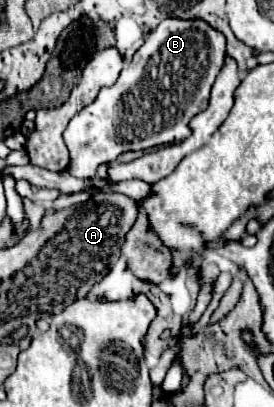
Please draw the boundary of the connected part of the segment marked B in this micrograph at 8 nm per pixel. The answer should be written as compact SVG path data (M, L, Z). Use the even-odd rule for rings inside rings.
M167 18L153 32L145 36L143 46L133 56L131 64L125 64L119 80L111 88L103 88L99 98L75 114L63 134L71 152L67 172L75 178L93 178L101 164L111 164L119 154L133 150L147 150L155 146L167 146L183 142L191 134L189 120L199 114L199 92L209 92L225 60L225 36L213 30L203 20L179 20Z

